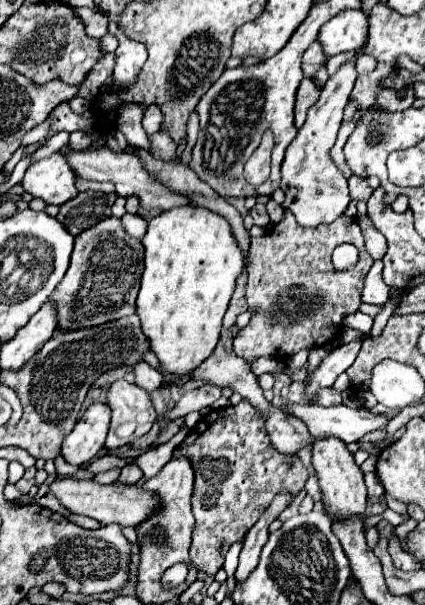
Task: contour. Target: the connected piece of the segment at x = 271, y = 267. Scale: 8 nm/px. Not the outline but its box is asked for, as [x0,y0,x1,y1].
[233,210,373,362]

